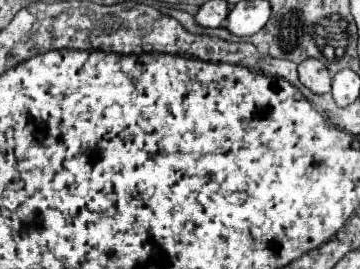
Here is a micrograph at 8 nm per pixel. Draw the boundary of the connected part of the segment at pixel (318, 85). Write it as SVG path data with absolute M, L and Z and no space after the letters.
M314 58L302 60L302 64L298 64L298 76L300 76L300 82L306 88L310 88L314 94L330 92L332 80L330 80L328 68L320 60L314 60Z

